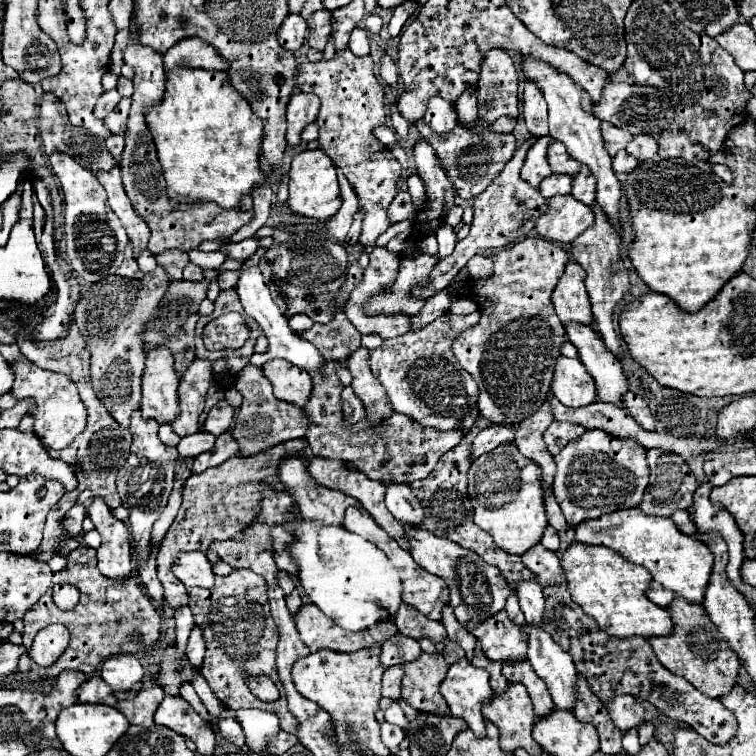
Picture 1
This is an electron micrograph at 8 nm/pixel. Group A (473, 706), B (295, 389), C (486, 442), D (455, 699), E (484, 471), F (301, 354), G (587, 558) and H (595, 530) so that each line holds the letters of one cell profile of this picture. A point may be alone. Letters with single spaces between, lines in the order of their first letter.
A D
B
C
E
F
G
H

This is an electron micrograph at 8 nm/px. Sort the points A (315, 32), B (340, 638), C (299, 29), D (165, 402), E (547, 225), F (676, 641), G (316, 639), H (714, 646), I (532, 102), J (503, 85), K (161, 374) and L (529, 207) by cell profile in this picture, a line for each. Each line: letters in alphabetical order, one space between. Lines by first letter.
A
B G
C
D K
E
F H
I
J
L

